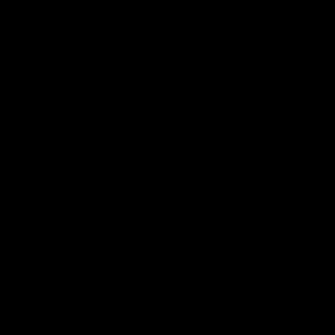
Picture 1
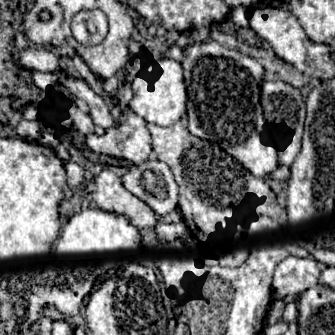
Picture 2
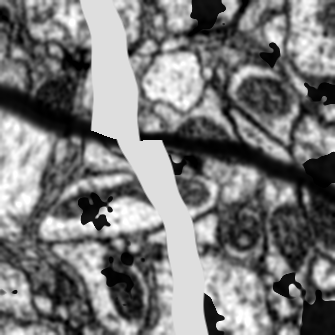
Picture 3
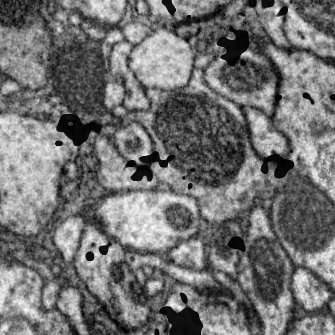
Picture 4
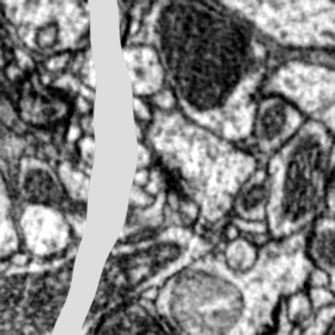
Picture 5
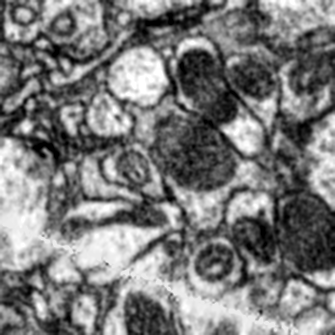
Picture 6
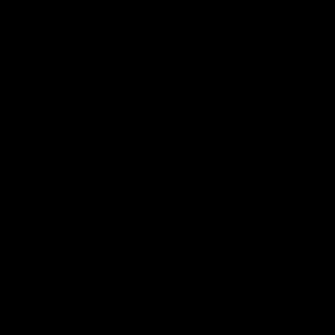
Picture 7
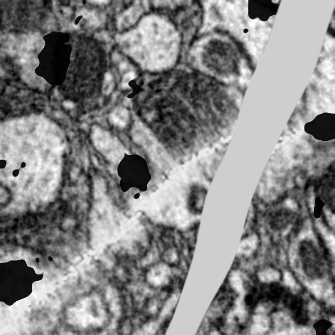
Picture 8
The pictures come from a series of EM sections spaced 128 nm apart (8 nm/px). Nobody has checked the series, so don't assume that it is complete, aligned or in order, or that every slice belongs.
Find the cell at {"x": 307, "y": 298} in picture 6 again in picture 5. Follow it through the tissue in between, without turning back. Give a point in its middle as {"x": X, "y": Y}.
{"x": 299, "y": 305}

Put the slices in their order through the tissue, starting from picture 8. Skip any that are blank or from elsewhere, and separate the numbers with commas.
8, 4, 3, 6, 2, 5

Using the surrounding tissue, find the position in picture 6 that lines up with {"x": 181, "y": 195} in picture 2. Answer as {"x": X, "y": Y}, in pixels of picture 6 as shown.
{"x": 166, "y": 182}

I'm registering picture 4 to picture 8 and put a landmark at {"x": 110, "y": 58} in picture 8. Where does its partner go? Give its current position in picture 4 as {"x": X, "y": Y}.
{"x": 115, "y": 66}

